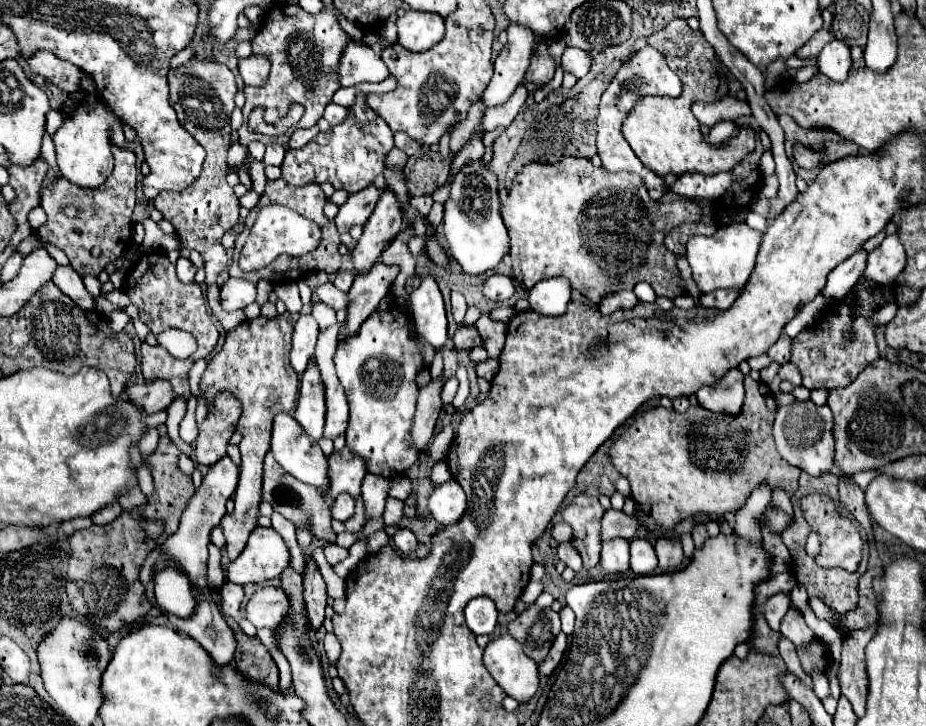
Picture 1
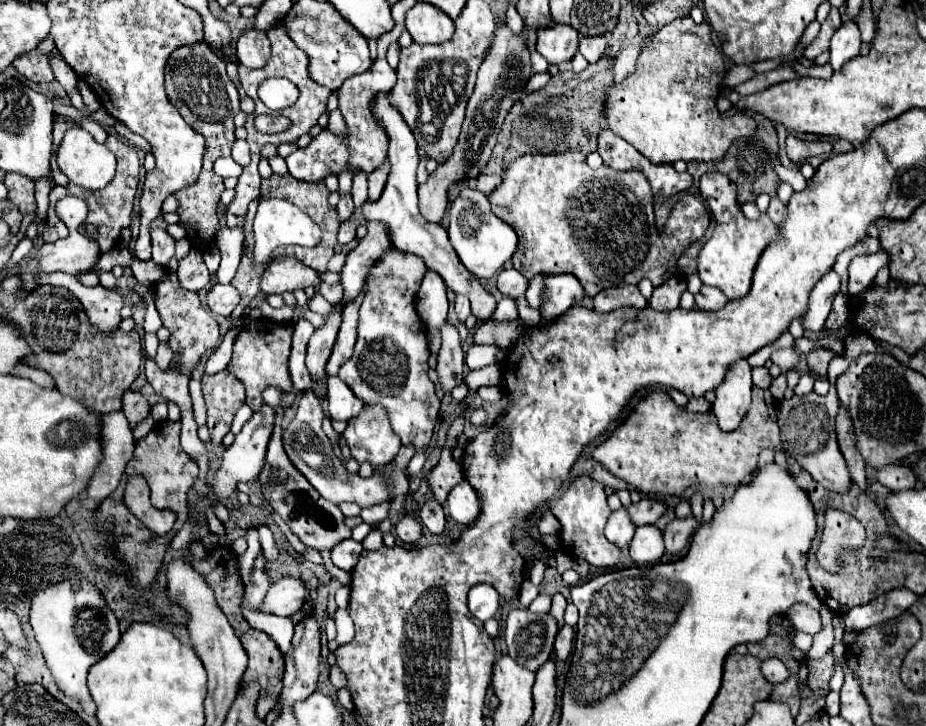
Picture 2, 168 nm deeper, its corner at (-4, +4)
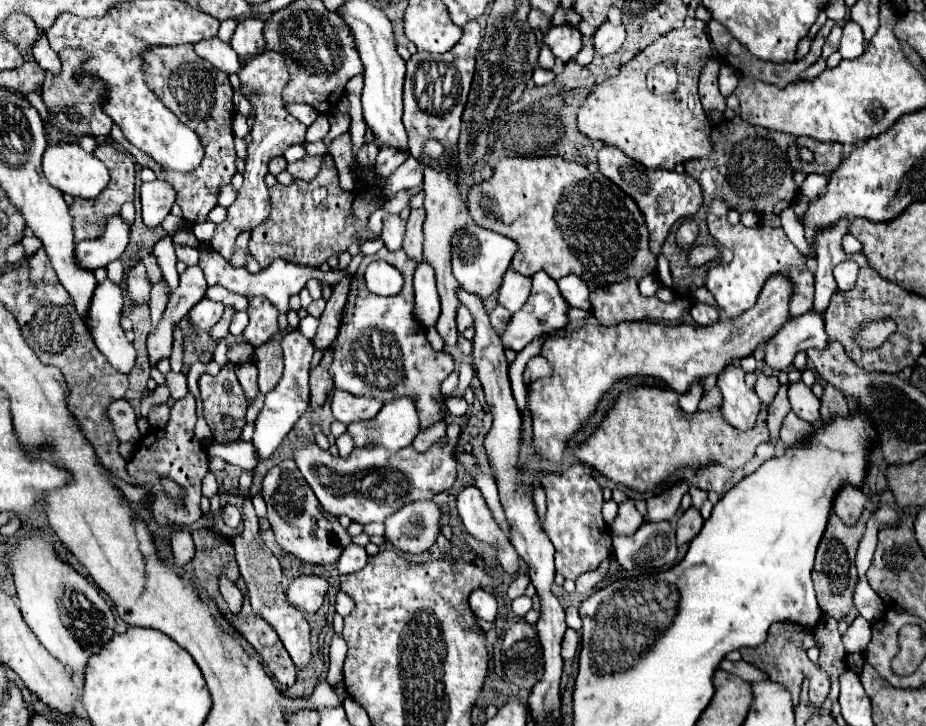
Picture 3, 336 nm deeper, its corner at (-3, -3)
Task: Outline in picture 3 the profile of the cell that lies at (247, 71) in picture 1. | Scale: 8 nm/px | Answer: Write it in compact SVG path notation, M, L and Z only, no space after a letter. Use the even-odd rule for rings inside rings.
M256 16L238 20L238 26L234 30L234 36L230 40L230 46L240 56L258 56L264 52L264 36L262 36L264 22Z

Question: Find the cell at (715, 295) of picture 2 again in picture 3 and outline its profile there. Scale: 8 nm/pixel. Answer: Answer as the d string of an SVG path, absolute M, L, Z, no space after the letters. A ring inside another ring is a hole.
M694 304L692 308L694 308L694 312L690 310L690 316L694 316L696 326L710 326L710 324L716 324L718 322L718 312L716 312L714 306Z

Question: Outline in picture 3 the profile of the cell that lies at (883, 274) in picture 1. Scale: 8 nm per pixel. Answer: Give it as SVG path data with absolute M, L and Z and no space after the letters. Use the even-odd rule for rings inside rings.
M844 260L834 268L834 280L838 284L838 290L850 290L856 284L856 276L858 276L858 264L854 260Z

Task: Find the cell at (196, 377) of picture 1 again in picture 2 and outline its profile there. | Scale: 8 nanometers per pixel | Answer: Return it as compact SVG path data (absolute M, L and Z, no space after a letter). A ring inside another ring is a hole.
M193 377L189 383L189 393L193 401L193 413L198 426L205 425L205 397L201 391L201 377Z

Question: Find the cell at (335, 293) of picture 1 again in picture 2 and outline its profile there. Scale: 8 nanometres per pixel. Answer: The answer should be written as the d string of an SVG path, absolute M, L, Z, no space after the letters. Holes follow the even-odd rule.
M279 257L275 259L263 279L261 279L261 289L267 295L273 293L285 293L285 291L295 291L295 289L307 289L307 287L319 287L321 285L321 277L315 269L303 265L299 259L295 257Z

